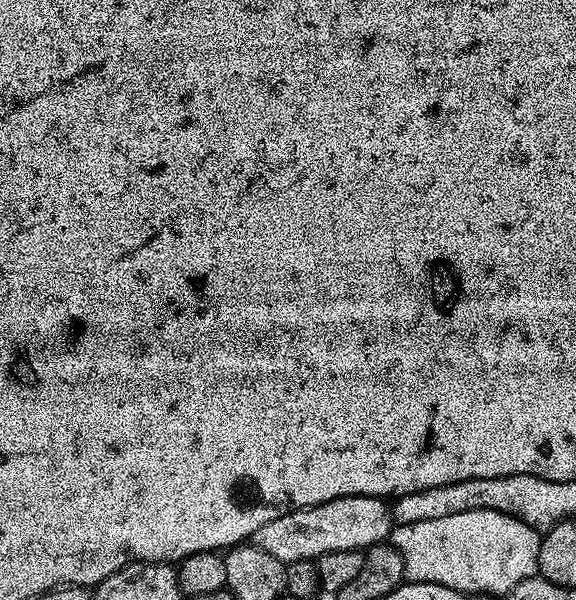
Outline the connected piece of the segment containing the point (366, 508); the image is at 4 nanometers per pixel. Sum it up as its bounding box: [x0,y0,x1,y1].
[250,497,394,563]

